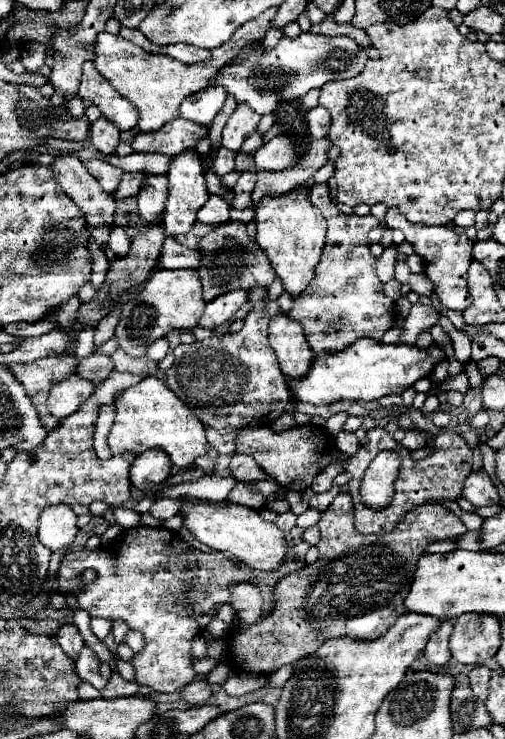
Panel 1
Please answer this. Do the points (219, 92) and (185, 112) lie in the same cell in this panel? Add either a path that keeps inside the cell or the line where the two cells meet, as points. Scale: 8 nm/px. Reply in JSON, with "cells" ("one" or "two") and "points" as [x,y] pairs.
{"cells":"one","points":[[202,105]]}

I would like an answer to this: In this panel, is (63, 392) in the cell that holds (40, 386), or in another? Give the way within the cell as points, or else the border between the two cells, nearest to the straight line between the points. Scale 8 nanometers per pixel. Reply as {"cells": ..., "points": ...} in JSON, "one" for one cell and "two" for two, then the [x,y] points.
{"cells":"two","points":[[61,422],[48,411],[48,395],[54,388],[54,385],[68,380],[70,375],[75,374]]}

